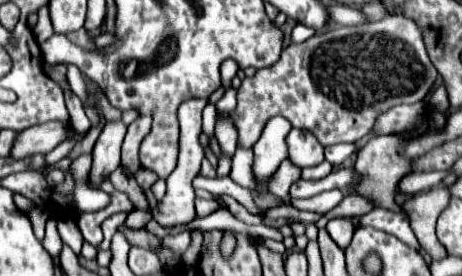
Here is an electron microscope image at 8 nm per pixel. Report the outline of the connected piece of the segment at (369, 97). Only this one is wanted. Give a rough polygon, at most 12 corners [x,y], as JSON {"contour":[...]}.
{"contour":[[417,22],[289,44],[241,82],[239,148],[287,118],[327,148],[435,80]]}

